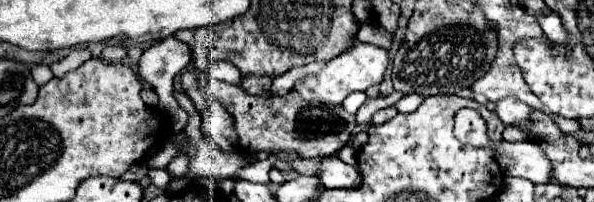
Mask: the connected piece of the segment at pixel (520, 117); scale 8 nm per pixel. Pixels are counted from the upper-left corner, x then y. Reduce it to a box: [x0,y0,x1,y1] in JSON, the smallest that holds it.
[494,98,530,126]

